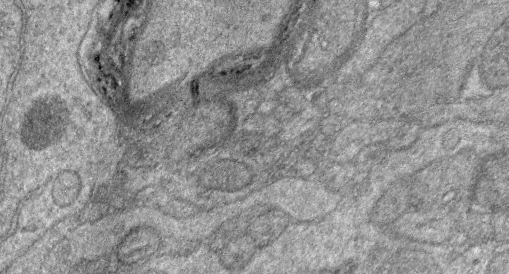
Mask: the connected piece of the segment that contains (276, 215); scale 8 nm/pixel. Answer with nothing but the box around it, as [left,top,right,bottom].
[247,209,290,248]

